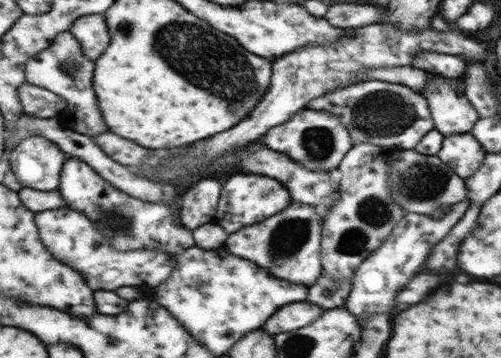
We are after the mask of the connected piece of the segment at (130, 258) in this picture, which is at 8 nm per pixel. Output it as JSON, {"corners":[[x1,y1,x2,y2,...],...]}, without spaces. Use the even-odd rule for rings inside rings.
{"corners":[[59,207,39,211,39,213,34,213,34,216,43,245,55,256,56,260,83,273,87,285,93,291,101,287,105,291,113,291,125,285,145,285,145,287,153,285,153,288,157,288,171,277,171,271,175,269,176,255,170,252,147,248,124,252,111,246,111,242,95,228,93,220,81,211]]}

